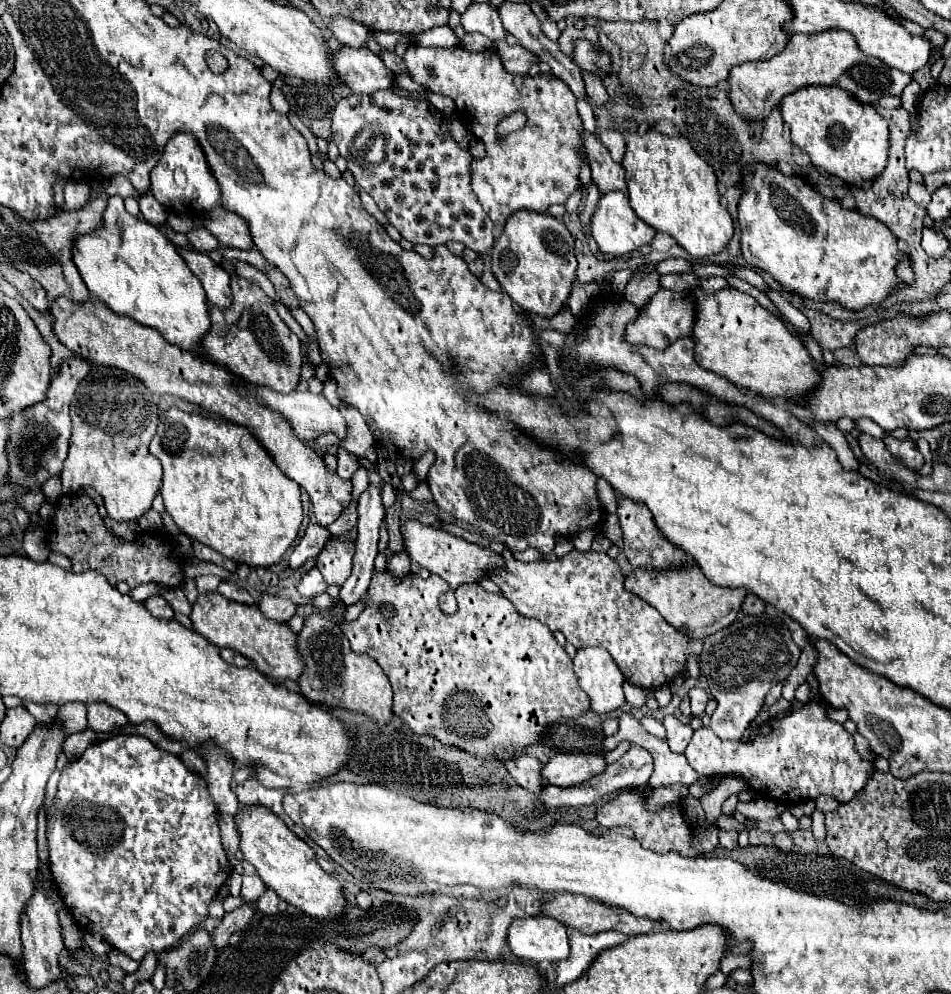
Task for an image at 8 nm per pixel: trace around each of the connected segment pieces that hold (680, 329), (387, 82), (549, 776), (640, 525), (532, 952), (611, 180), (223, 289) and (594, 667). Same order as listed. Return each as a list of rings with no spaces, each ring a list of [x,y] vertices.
[[[659,289],[649,299],[649,303],[643,305],[643,309],[639,311],[639,317],[633,323],[627,323],[623,339],[631,345],[647,345],[653,349],[665,349],[667,345],[675,343],[677,337],[691,335],[693,321],[695,321],[695,309],[693,309],[693,297],[691,295]]]
[[[343,47],[335,53],[335,65],[345,83],[355,93],[377,93],[377,91],[399,91],[395,83],[395,75],[391,69],[385,67],[381,57],[377,57],[367,47],[363,49],[349,49]]]
[[[555,755],[541,767],[543,785],[569,787],[579,781],[587,781],[589,777],[601,773],[605,769],[605,761],[601,755]]]
[[[619,497],[619,523],[623,529],[623,539],[625,539],[625,555],[631,561],[633,567],[641,567],[641,569],[663,569],[663,567],[675,567],[685,563],[687,555],[683,549],[675,547],[655,525],[651,511],[647,509],[647,505],[641,505],[637,501],[631,501],[627,497]]]
[[[543,915],[513,919],[507,929],[507,945],[523,963],[555,963],[569,955],[567,927]]]
[[[581,131],[581,139],[587,151],[587,159],[593,171],[593,183],[599,187],[601,193],[609,193],[609,191],[627,191],[625,185],[625,173],[621,169],[619,163],[615,163],[609,155],[609,149],[591,133],[591,131]]]
[[[179,249],[179,253],[187,261],[187,267],[199,277],[207,293],[207,301],[215,307],[227,307],[231,303],[229,273],[205,253],[189,251],[189,249]]]
[[[601,647],[577,649],[573,657],[575,675],[579,677],[581,689],[589,695],[591,711],[603,715],[623,705],[623,681],[625,677],[611,661],[609,653]]]

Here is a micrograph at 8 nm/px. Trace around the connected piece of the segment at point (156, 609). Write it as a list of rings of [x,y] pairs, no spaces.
[[[153,595],[153,597],[149,597],[143,605],[147,607],[147,611],[149,611],[153,617],[173,619],[173,609],[167,605],[167,601],[165,601],[161,595]]]

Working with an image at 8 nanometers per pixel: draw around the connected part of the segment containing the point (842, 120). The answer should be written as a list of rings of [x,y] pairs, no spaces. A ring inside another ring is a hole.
[[[803,87],[783,97],[779,109],[791,129],[791,141],[811,157],[817,169],[837,175],[847,185],[861,185],[883,173],[889,129],[873,105],[861,105],[857,97],[841,87]]]

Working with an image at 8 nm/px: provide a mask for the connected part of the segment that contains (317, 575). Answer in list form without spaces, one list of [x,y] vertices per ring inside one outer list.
[[[314,567],[305,575],[305,577],[303,577],[303,581],[299,583],[297,591],[299,591],[299,595],[305,595],[305,597],[315,597],[315,595],[325,593],[327,587],[328,584],[324,580],[322,574],[316,567]]]

